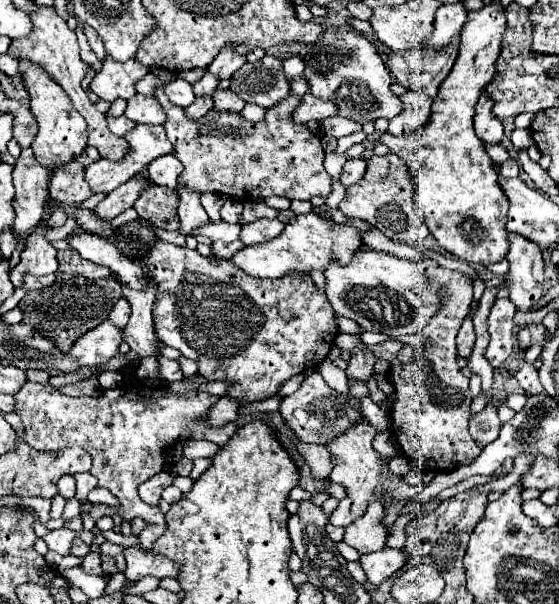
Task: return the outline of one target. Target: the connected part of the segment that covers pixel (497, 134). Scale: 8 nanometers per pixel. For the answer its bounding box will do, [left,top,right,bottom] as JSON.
[474,89,504,143]

